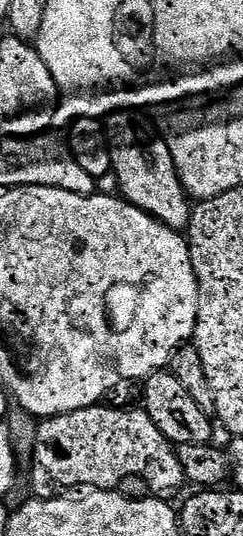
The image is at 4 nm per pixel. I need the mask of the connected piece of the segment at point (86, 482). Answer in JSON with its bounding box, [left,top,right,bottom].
[34,405,185,497]

